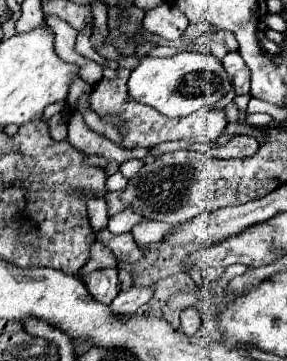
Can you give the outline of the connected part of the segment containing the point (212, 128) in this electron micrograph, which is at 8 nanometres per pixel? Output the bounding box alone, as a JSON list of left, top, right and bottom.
[202,108,226,140]

